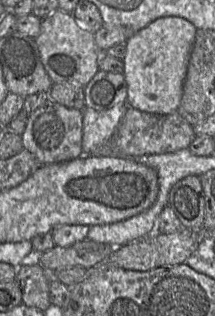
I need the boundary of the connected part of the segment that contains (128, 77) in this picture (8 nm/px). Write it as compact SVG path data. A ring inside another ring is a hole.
M167 16L154 20L126 40L122 61L128 106L153 114L178 111L196 31L197 28L185 18Z

